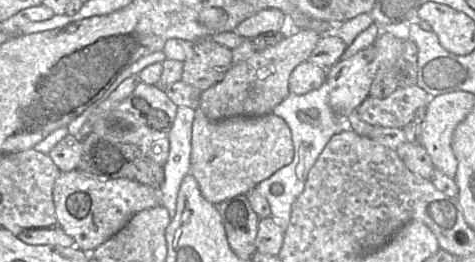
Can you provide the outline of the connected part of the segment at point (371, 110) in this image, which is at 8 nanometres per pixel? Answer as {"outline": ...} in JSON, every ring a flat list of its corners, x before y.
{"outline":[[417,85,398,87,386,98,368,96,356,109,359,118,372,126,402,128,420,107,433,97]]}

